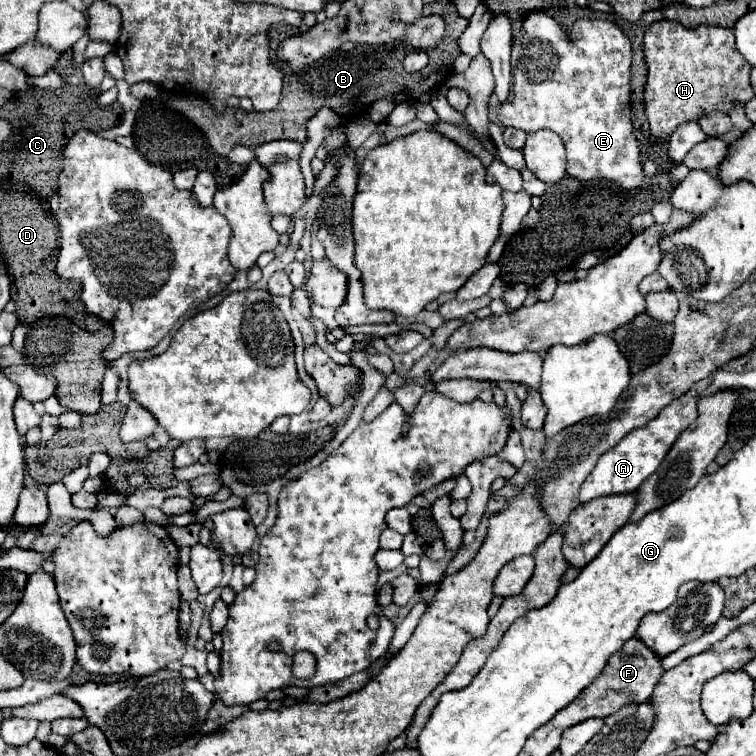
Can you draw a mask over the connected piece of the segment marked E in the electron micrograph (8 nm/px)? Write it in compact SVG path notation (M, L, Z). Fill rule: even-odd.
M535 10L529 12L523 18L523 30L525 30L525 38L527 42L513 42L511 46L511 92L509 98L505 102L501 102L501 108L497 112L497 118L501 122L501 126L511 126L511 128L519 128L525 132L533 132L539 128L549 128L553 132L557 132L565 144L567 150L567 172L581 180L609 180L615 182L619 188L623 190L635 190L643 184L643 166L641 166L641 152L639 152L639 140L633 136L633 124L631 124L631 102L629 102L629 78L631 78L631 42L629 38L621 32L621 28L617 28L613 22L609 20L577 20L573 24L559 24L555 22L547 12Z

